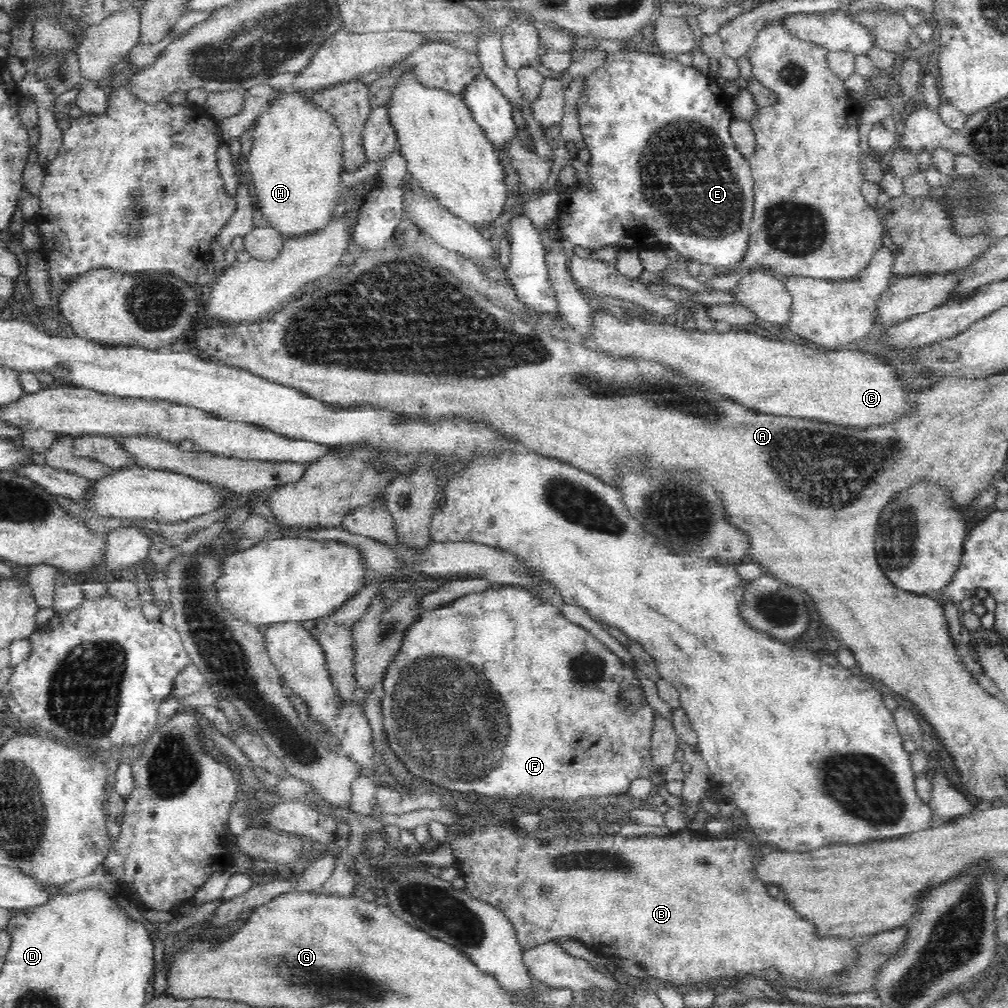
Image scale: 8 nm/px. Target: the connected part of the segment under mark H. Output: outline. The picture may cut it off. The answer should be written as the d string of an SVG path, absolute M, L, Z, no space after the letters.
M287 89L280 91L278 98L274 98L270 102L269 108L266 109L256 120L254 120L255 128L252 138L252 146L248 153L246 164L249 168L249 182L252 188L252 196L256 209L262 212L262 216L265 219L267 225L278 231L284 239L293 239L305 237L309 233L315 233L316 231L327 228L328 225L334 220L334 217L340 211L340 196L344 192L344 184L342 182L343 171L343 144L341 139L341 132L334 124L334 119L331 118L327 112L324 112L321 108L316 108L306 97L306 93L298 90Z

